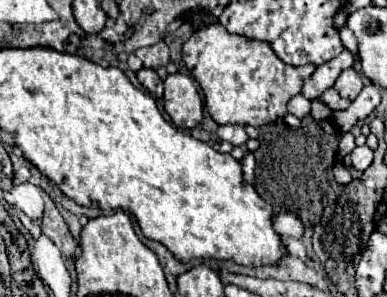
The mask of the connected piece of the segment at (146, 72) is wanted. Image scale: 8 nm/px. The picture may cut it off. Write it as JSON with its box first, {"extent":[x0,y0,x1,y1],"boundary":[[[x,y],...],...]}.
{"extent":[136,69,162,97],"boundary":[[[140,69],[138,73],[136,73],[136,77],[138,77],[138,81],[152,93],[152,95],[156,95],[156,97],[162,97],[162,81],[160,81],[160,77],[156,75],[156,71],[154,69]]]}

